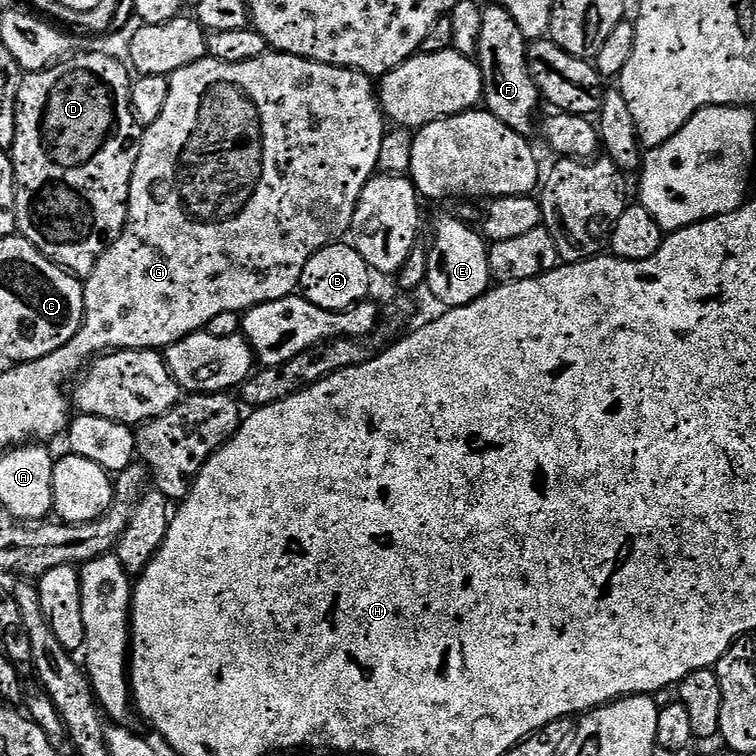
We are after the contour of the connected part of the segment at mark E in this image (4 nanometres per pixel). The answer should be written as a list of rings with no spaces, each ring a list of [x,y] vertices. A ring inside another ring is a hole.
[[[452,216],[436,224],[436,241],[433,242],[432,252],[428,256],[426,288],[444,303],[445,309],[461,308],[474,302],[489,291],[493,283],[488,261],[489,245],[477,229],[476,232],[470,225],[463,224]]]

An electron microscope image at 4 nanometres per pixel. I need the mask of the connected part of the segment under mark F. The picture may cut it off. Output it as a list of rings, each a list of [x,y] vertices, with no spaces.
[[[498,2],[481,11],[481,34],[474,57],[484,83],[483,107],[497,116],[510,130],[519,136],[531,137],[536,111],[542,105],[542,97],[528,69],[529,41],[522,34],[518,22]]]

